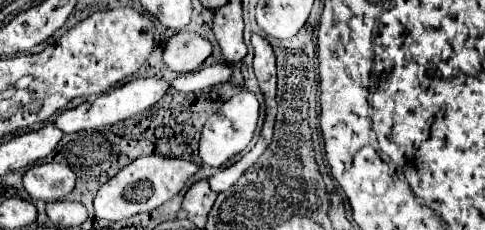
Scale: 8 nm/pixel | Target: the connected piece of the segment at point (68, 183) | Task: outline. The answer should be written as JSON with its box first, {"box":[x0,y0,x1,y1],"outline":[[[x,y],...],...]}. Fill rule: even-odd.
{"box":[23,164,75,202],"outline":[[[39,164],[25,172],[23,186],[33,200],[57,202],[75,188],[75,174],[65,164]]]}

